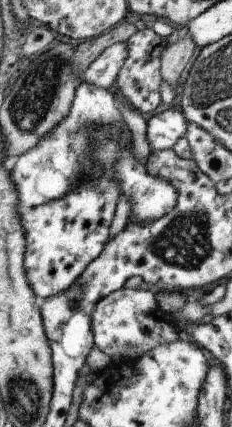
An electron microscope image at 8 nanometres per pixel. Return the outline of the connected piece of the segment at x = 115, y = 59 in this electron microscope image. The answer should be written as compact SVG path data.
M118 42L106 48L87 66L88 70L81 76L81 80L98 88L113 90L126 58L128 58L128 46L126 42Z

